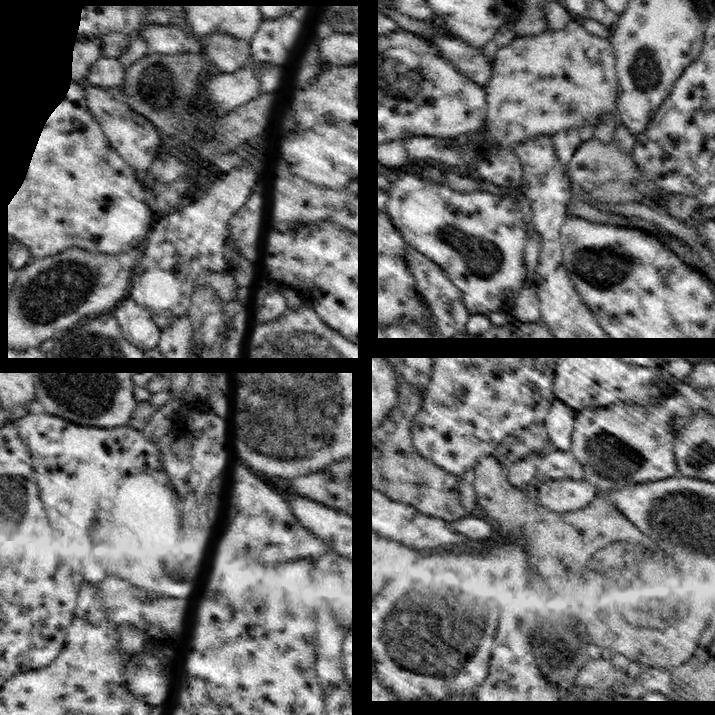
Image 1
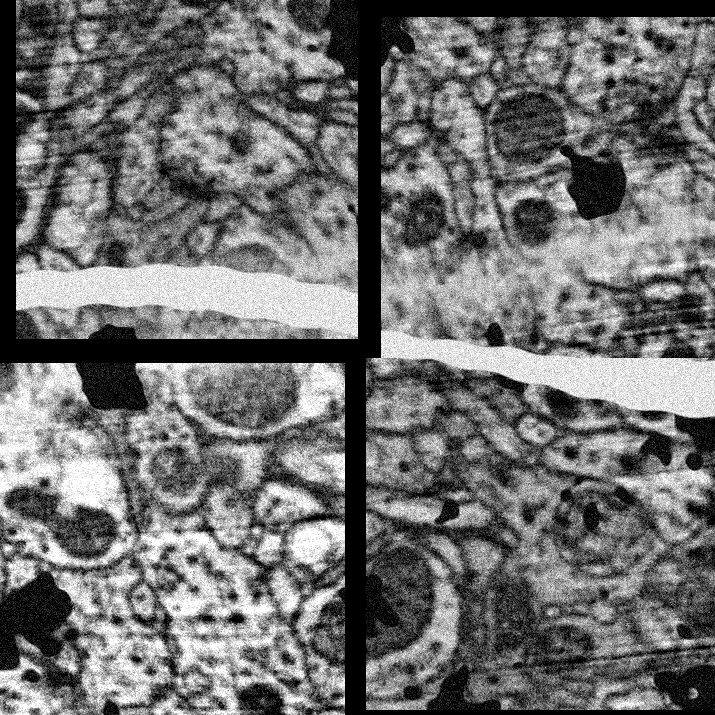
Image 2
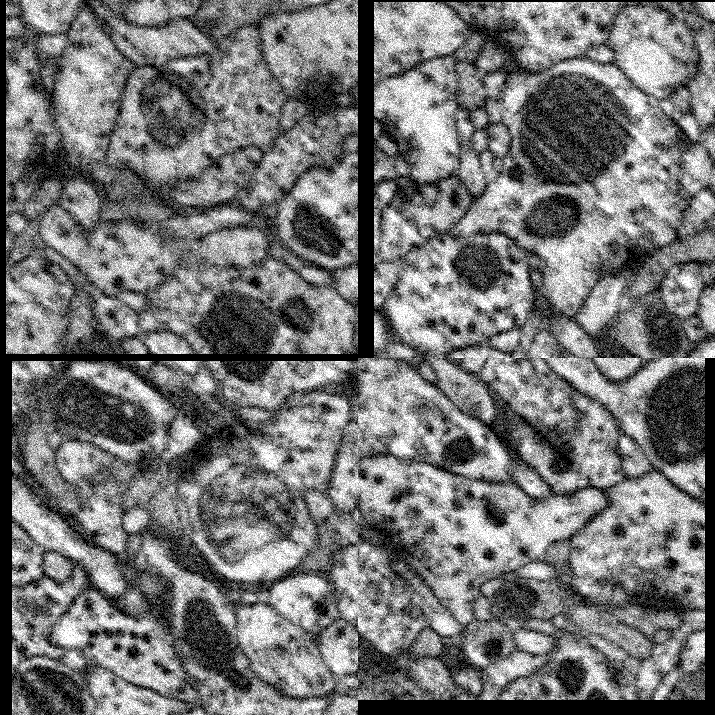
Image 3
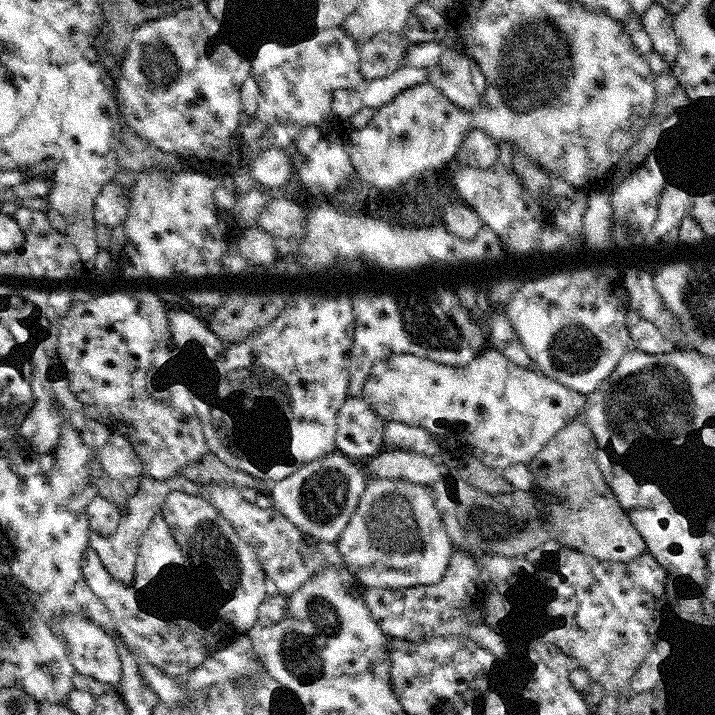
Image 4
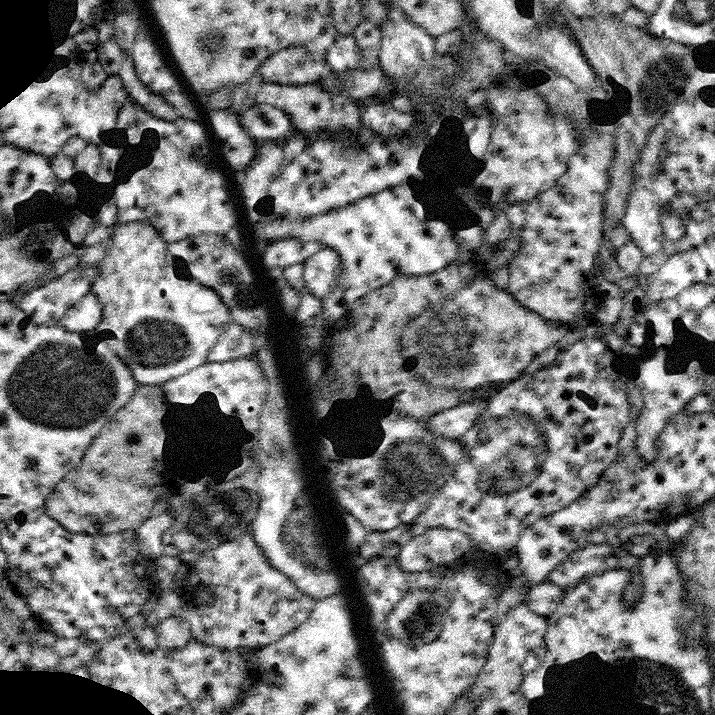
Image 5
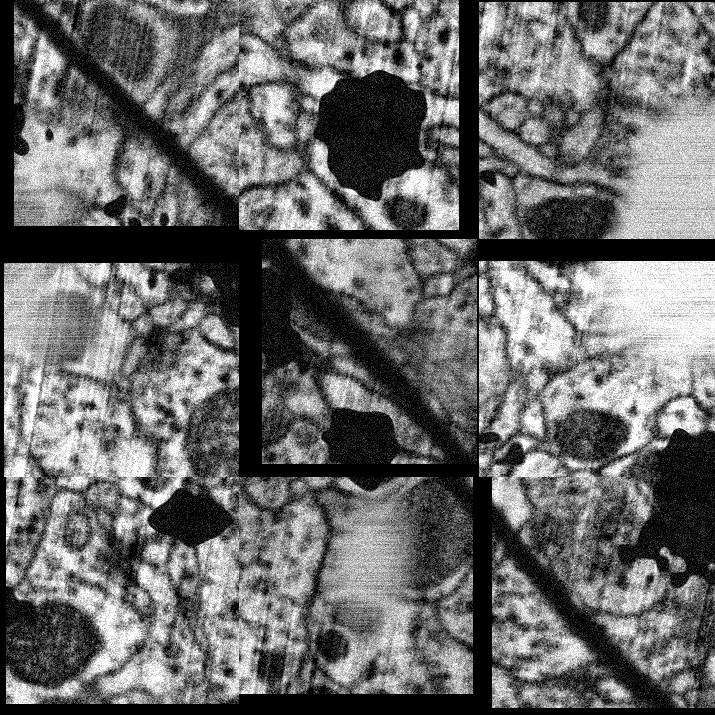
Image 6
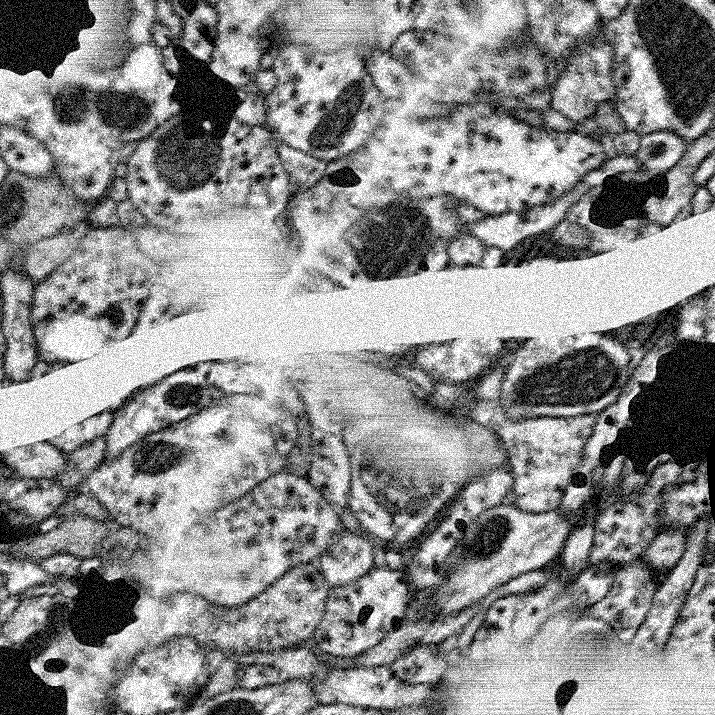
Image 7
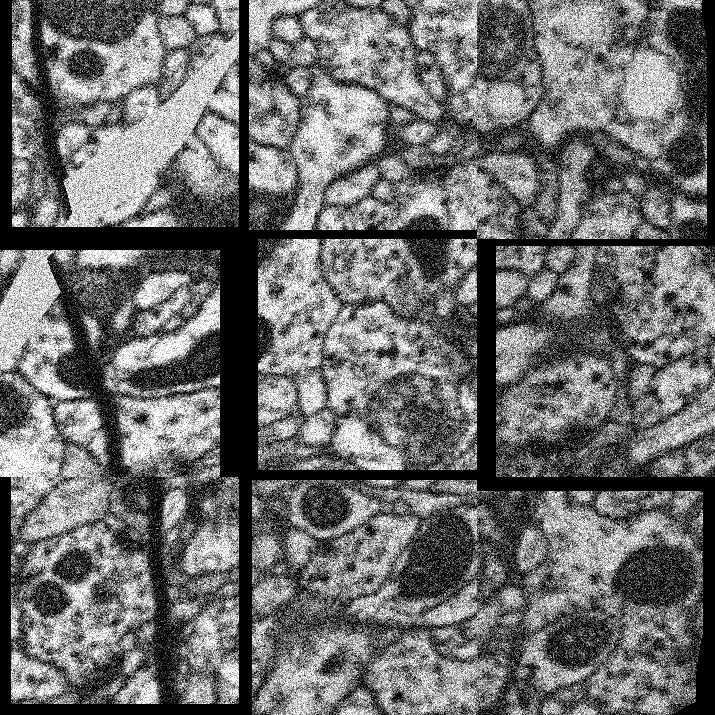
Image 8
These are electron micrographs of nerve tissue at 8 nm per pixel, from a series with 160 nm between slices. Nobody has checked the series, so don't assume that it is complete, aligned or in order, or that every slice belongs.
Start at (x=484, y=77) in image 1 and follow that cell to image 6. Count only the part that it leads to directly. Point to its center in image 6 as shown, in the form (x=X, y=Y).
(x=372, y=19)

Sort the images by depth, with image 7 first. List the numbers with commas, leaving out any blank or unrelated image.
7, 3, 8, 4, 5, 6, 1, 2

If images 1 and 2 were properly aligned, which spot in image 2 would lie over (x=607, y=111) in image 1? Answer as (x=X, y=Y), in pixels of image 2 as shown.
(x=516, y=66)

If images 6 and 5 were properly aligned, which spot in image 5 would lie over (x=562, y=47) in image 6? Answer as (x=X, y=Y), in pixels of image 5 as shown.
(x=235, y=4)

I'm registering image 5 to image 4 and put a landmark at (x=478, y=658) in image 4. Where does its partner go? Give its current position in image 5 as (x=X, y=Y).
(x=197, y=641)

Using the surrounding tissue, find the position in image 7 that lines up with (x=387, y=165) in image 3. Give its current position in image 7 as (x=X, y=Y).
(x=280, y=61)

